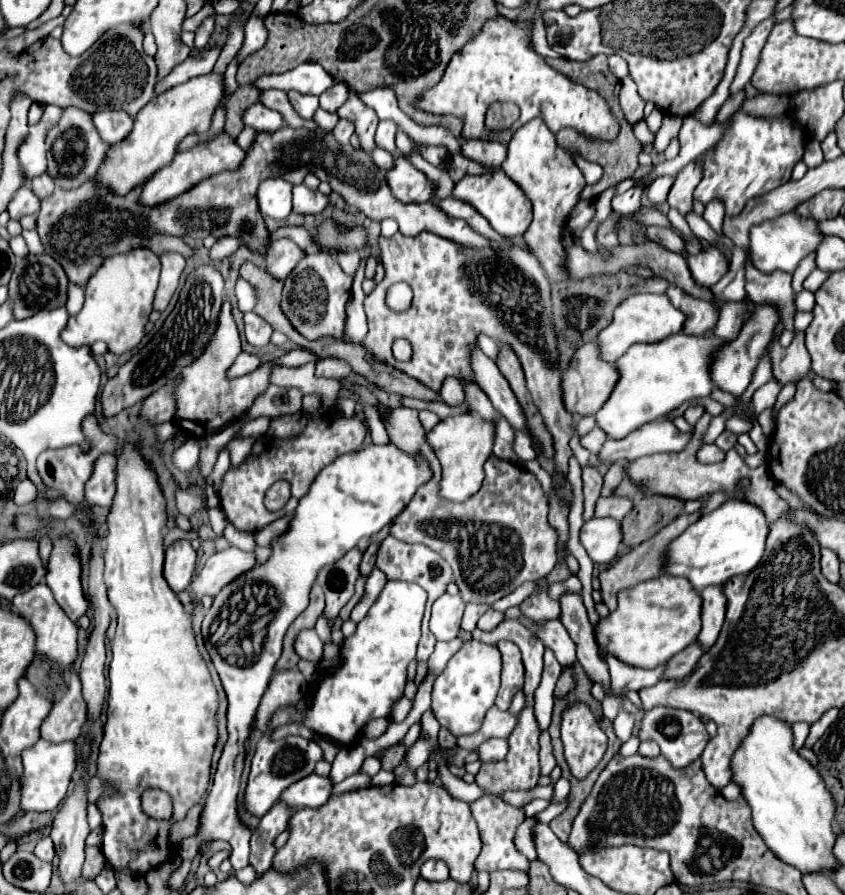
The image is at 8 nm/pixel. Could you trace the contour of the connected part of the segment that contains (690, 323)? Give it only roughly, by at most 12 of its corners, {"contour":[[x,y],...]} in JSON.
{"contour":[[679,286],[667,296],[687,316],[685,334],[715,328],[719,310]]}

